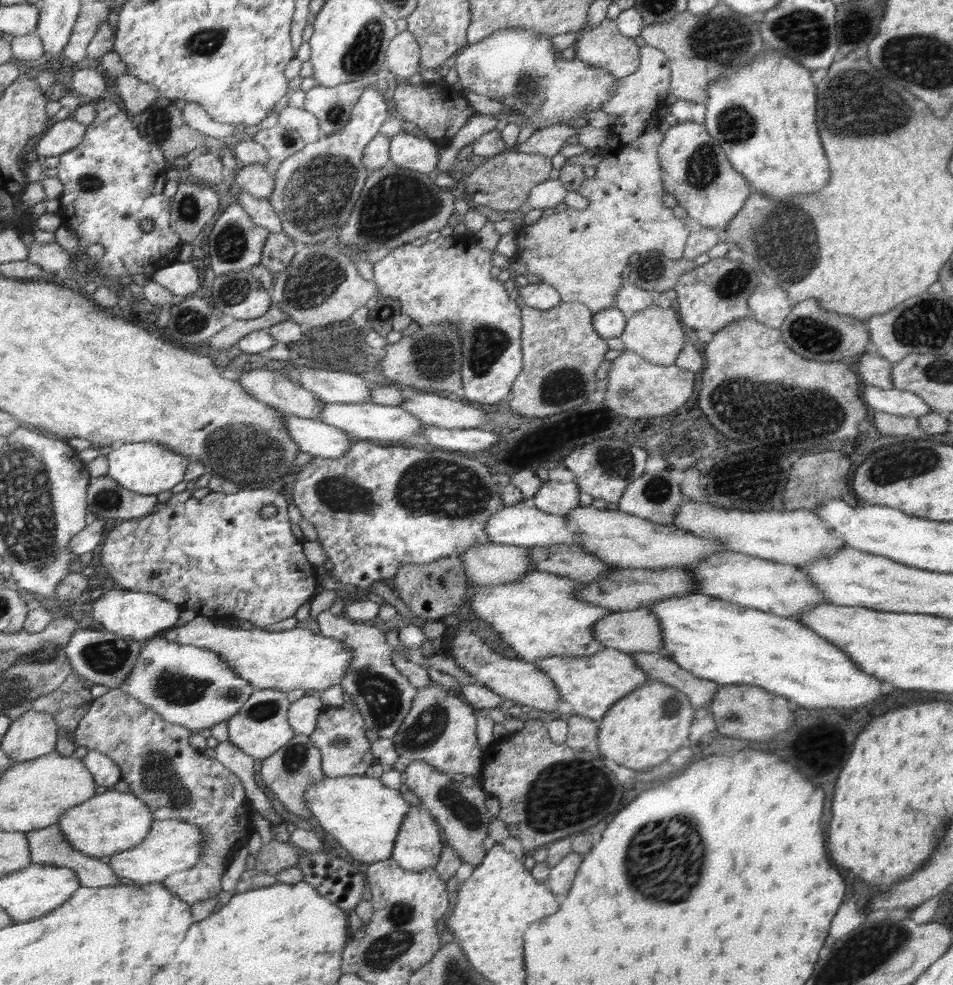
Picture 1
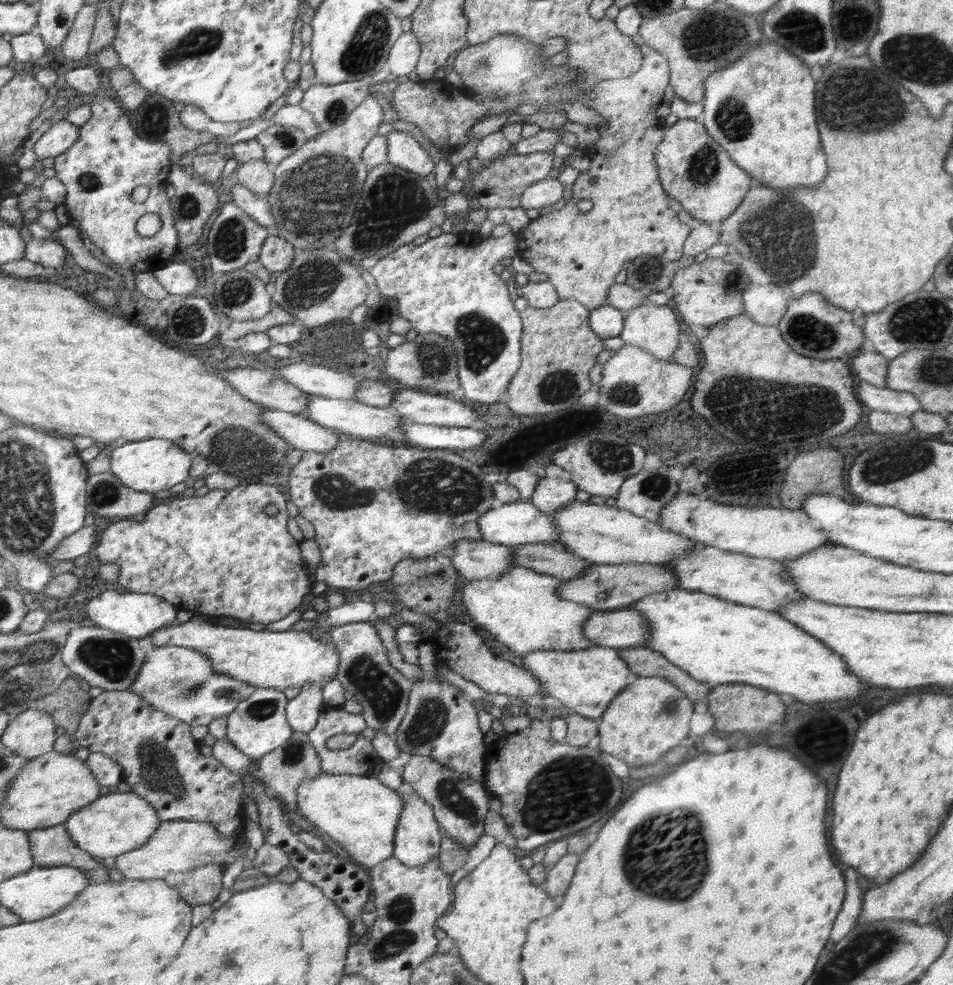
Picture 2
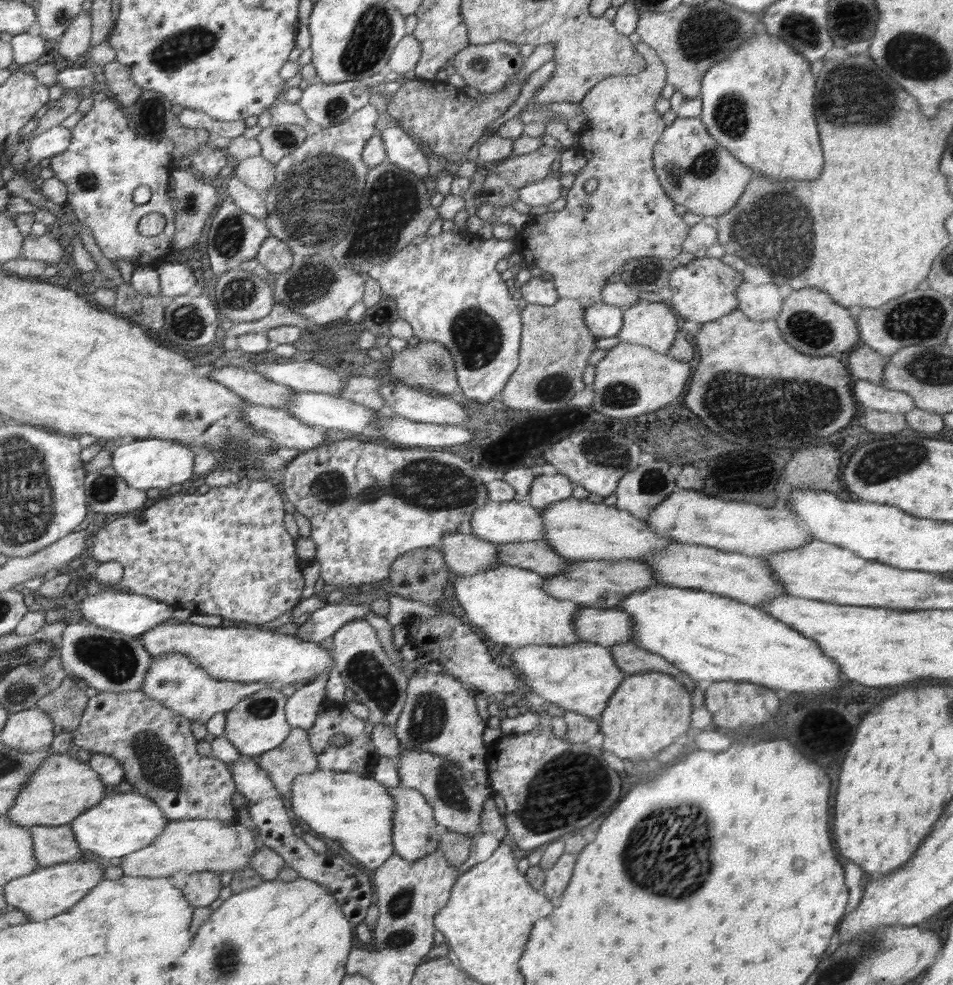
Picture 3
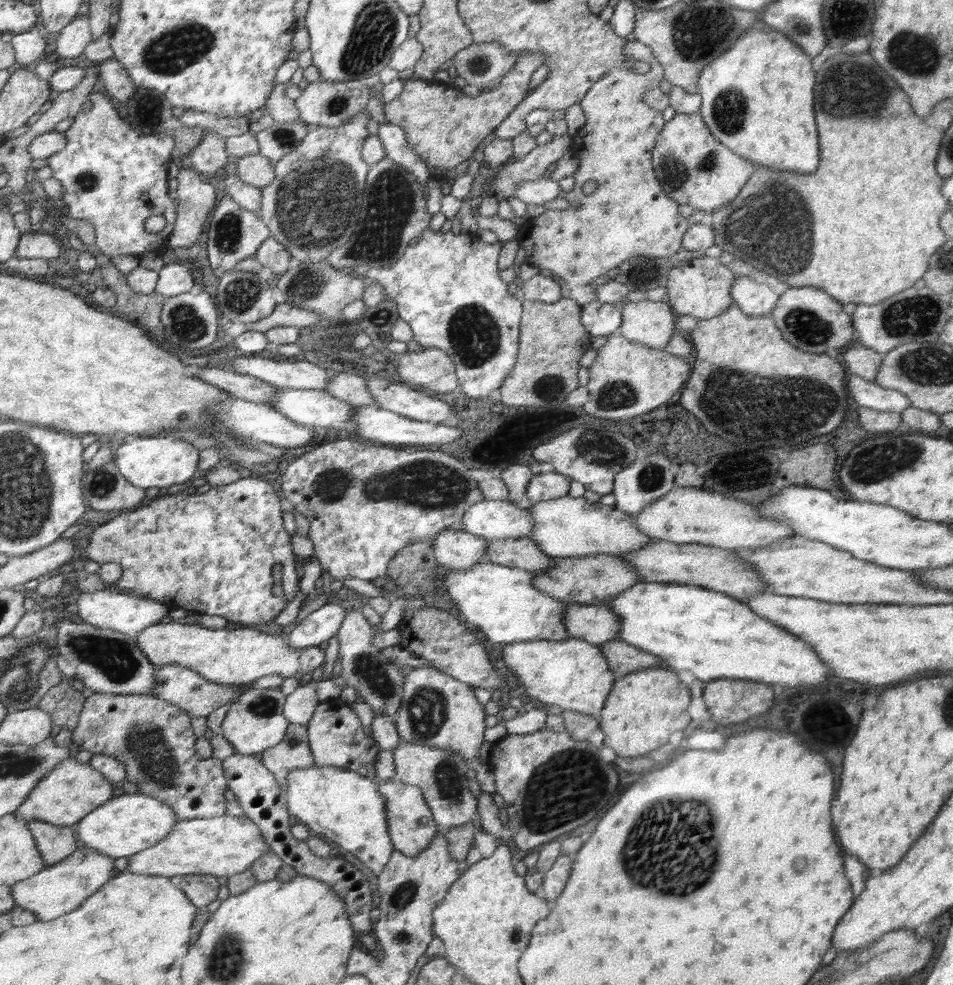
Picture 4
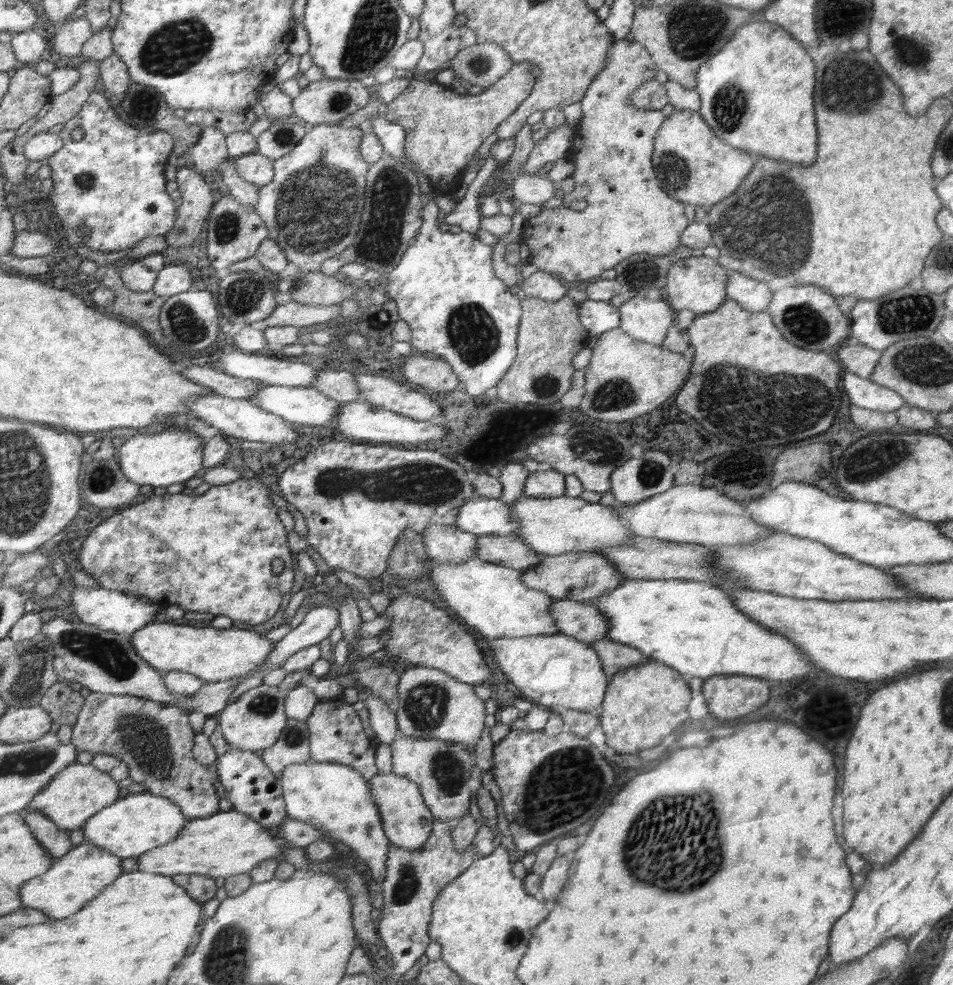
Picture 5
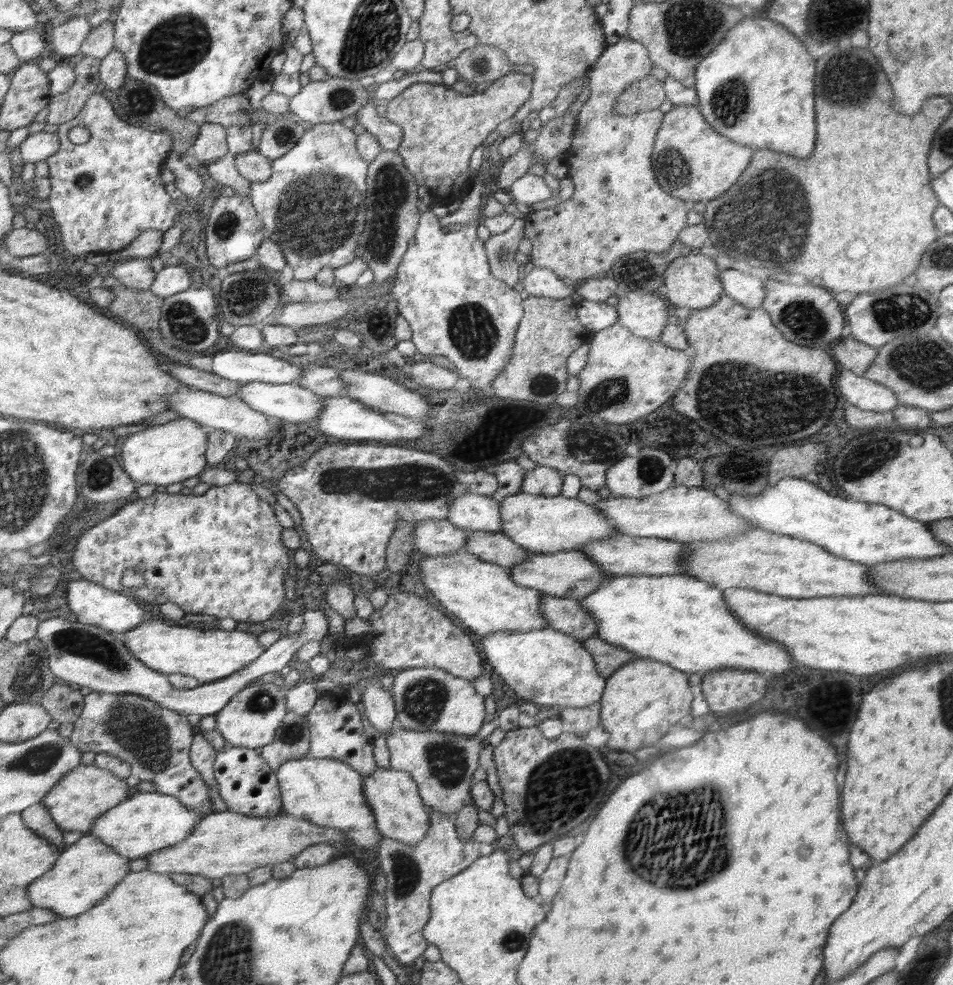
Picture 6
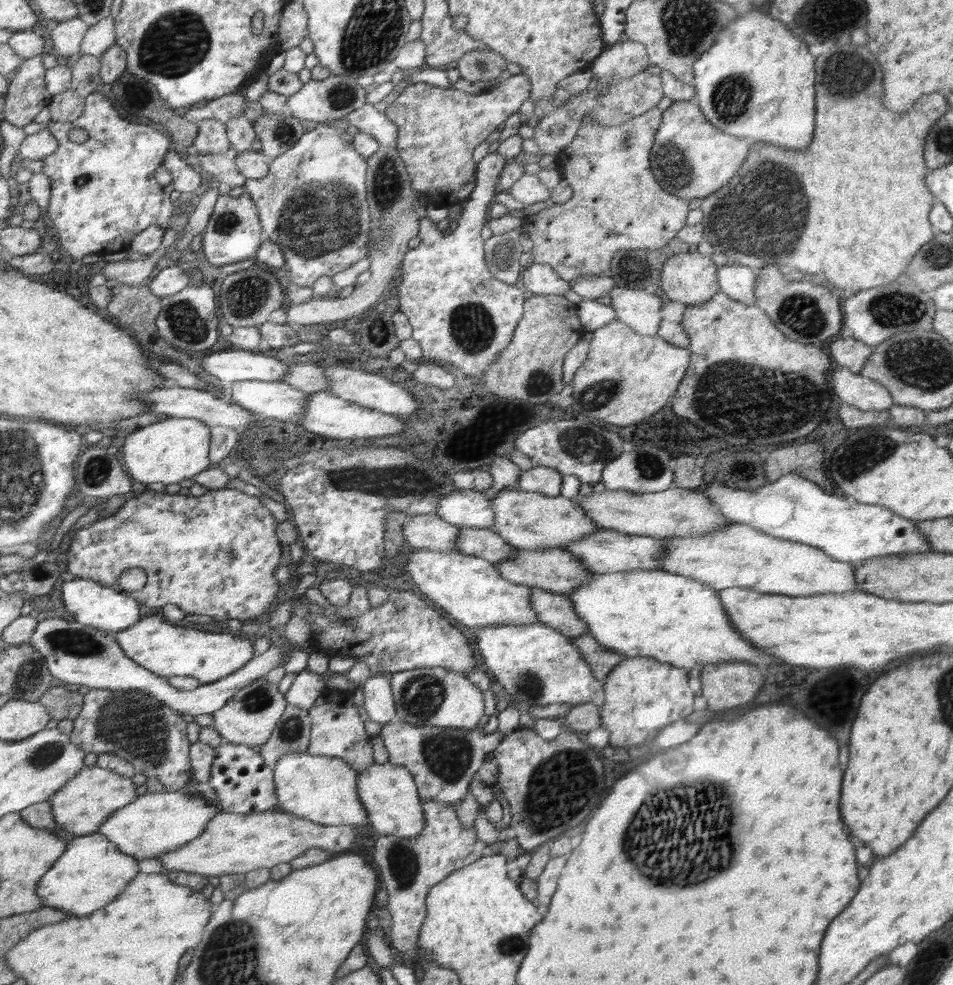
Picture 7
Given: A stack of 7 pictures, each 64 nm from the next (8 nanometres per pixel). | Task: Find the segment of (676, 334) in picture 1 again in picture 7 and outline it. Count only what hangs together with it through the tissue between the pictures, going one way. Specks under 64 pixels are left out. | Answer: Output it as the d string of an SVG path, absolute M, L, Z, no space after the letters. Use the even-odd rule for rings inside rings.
M616 285L609 294L616 320L625 322L641 335L658 335L663 306L655 293L646 294L645 289L628 290L628 287Z

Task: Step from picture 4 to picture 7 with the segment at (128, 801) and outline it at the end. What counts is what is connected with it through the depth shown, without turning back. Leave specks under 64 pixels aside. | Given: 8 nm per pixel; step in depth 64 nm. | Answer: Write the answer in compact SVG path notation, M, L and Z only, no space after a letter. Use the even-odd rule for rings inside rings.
M181 792L149 793L140 795L132 804L115 812L102 826L100 833L109 836L120 850L139 861L158 859L159 856L180 850L185 844L200 838L221 812L218 804L206 797L191 797Z

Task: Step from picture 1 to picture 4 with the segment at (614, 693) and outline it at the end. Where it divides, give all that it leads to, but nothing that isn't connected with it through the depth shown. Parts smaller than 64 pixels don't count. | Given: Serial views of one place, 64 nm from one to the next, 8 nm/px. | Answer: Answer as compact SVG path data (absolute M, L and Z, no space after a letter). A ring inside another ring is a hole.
M571 637L561 641L534 639L522 643L504 643L502 670L512 674L518 682L519 692L540 700L546 706L560 706L564 711L586 715L599 715L610 695L616 676L609 669L607 660L598 645Z

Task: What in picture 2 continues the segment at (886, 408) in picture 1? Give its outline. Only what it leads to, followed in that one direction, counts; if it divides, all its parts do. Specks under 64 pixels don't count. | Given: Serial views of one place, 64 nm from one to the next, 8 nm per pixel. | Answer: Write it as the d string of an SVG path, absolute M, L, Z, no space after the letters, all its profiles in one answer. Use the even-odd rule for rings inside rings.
M867 382L860 384L859 397L870 410L902 413L910 416L923 409L918 397L911 392L896 391L886 386L879 387Z

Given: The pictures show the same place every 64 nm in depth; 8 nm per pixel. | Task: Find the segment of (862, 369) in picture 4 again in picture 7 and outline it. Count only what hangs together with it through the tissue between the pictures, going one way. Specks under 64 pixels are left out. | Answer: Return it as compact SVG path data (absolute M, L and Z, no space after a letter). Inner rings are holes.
M849 334L840 337L840 340L833 340L827 347L837 365L849 368L855 373L864 366L875 349L874 346L864 344Z

